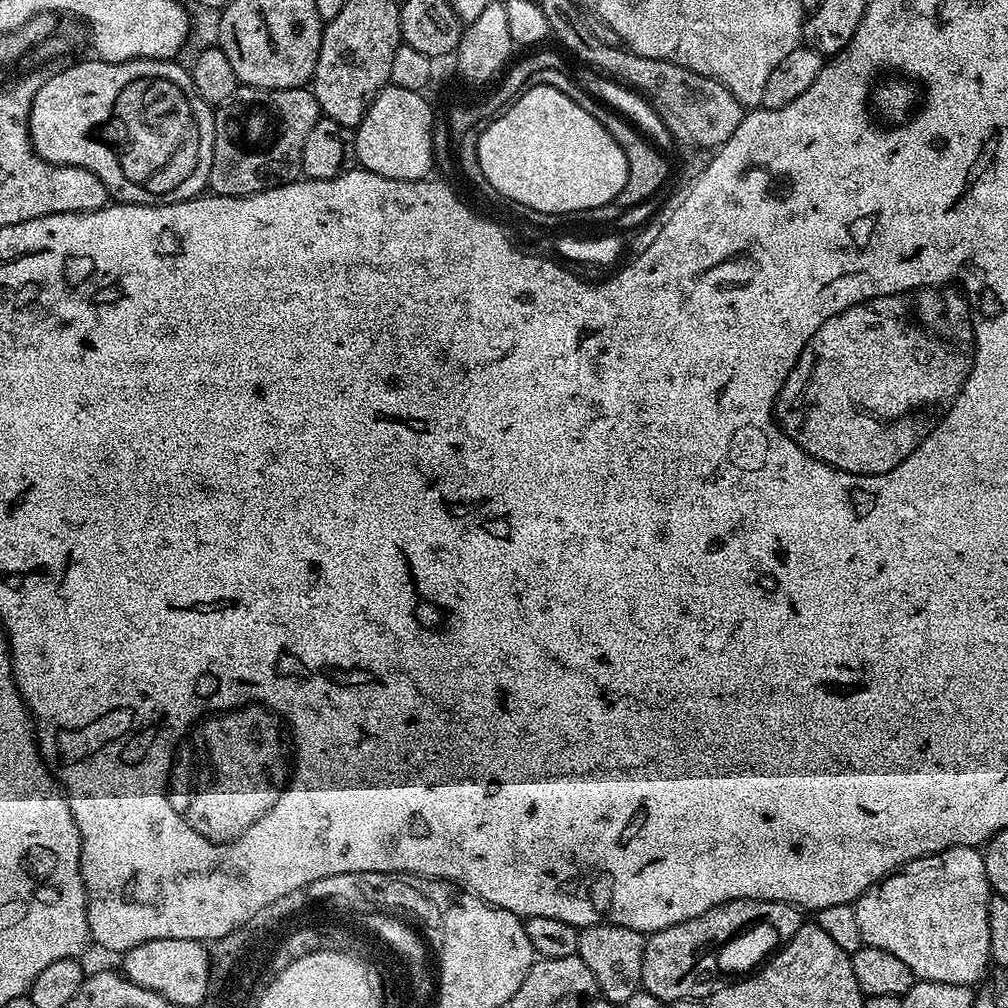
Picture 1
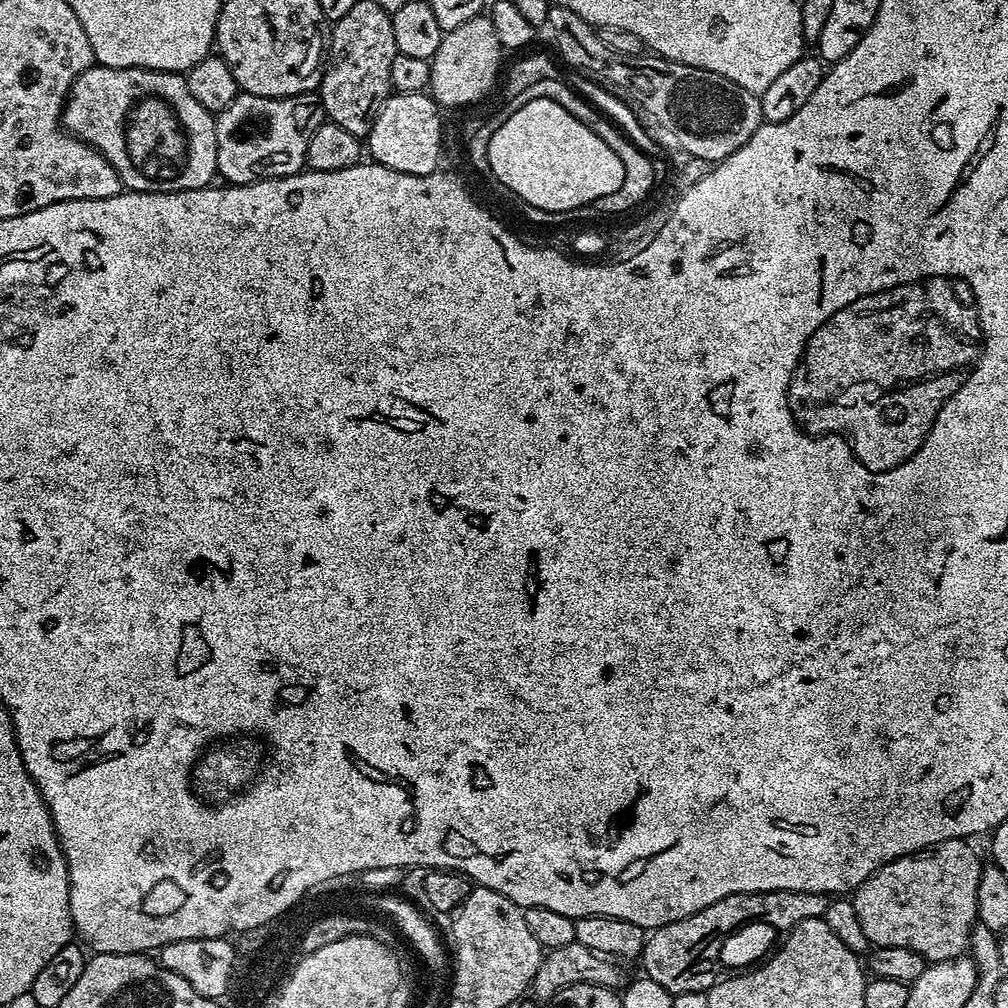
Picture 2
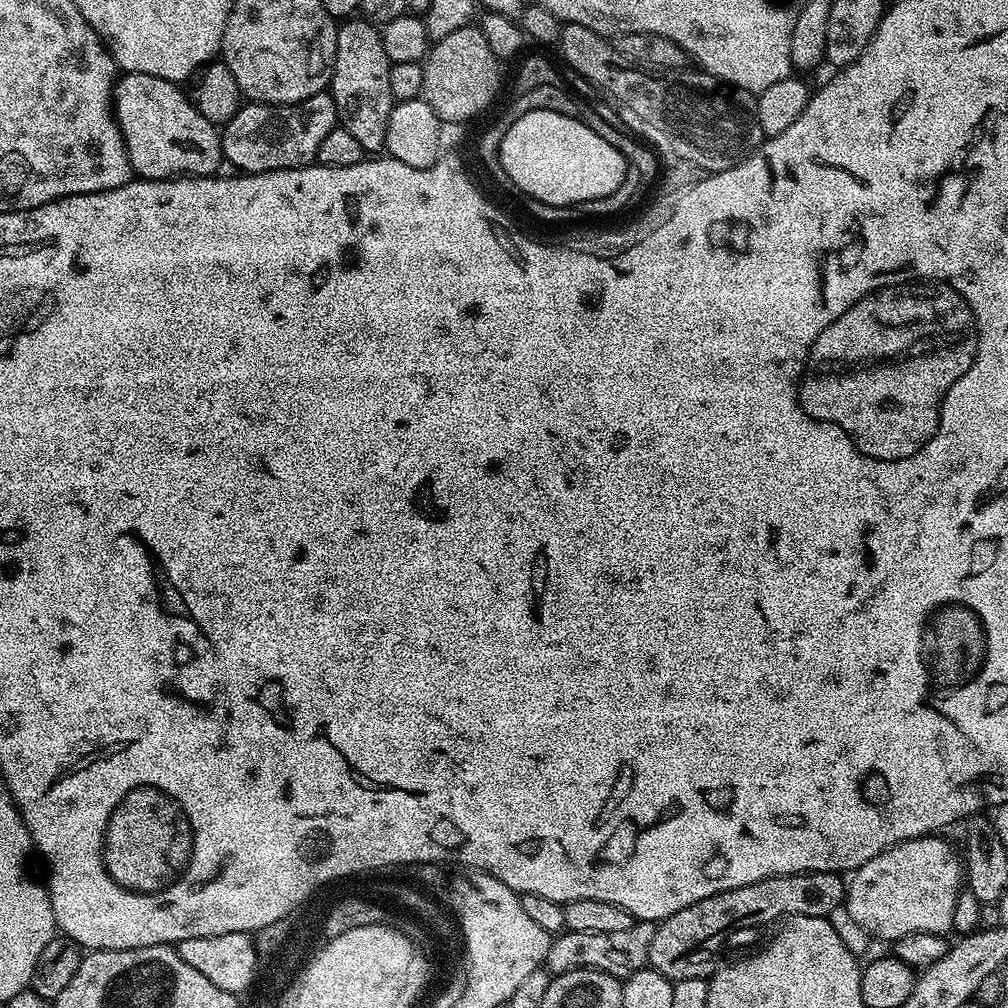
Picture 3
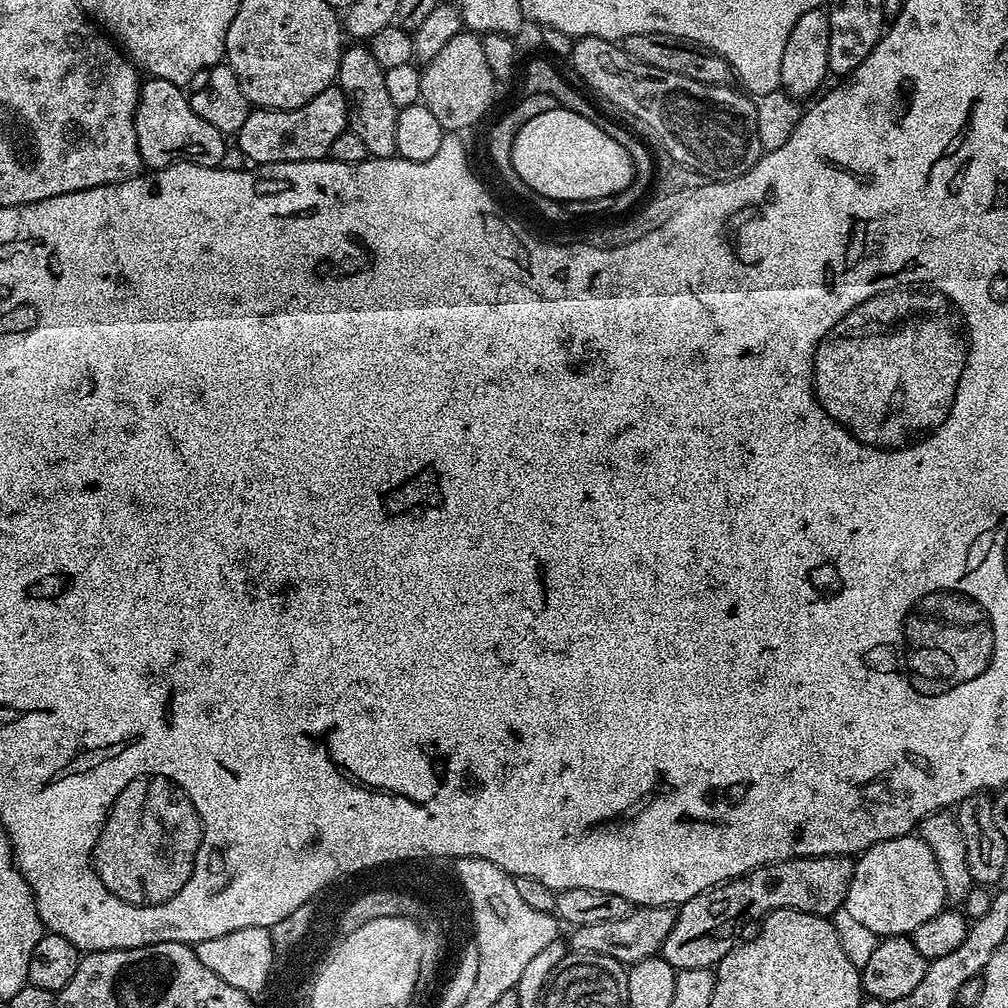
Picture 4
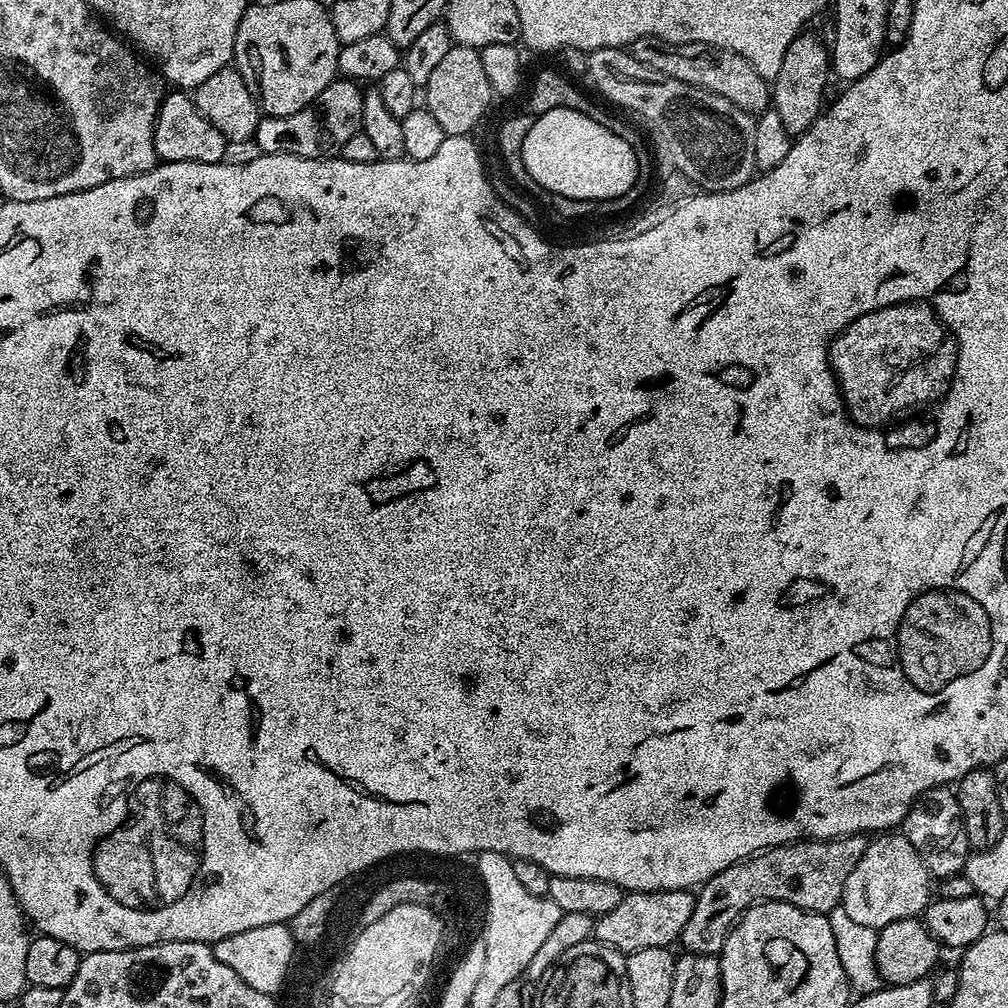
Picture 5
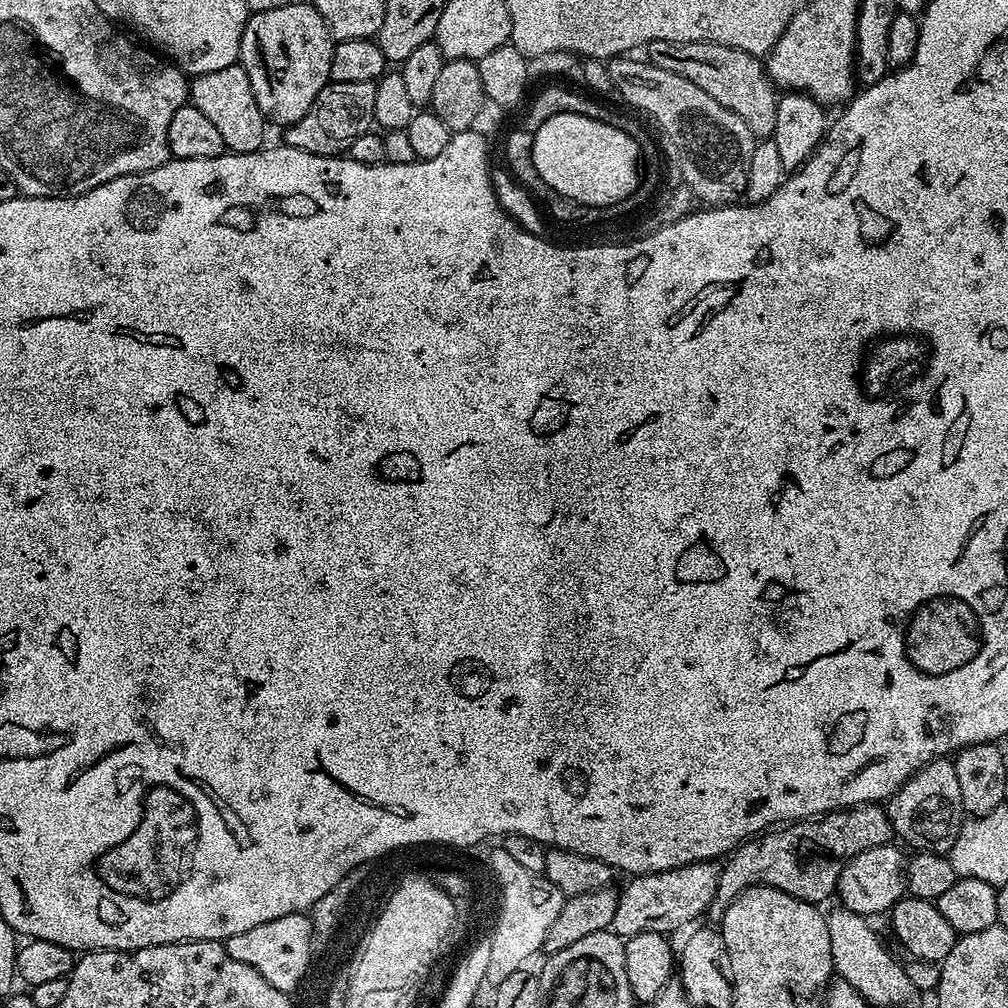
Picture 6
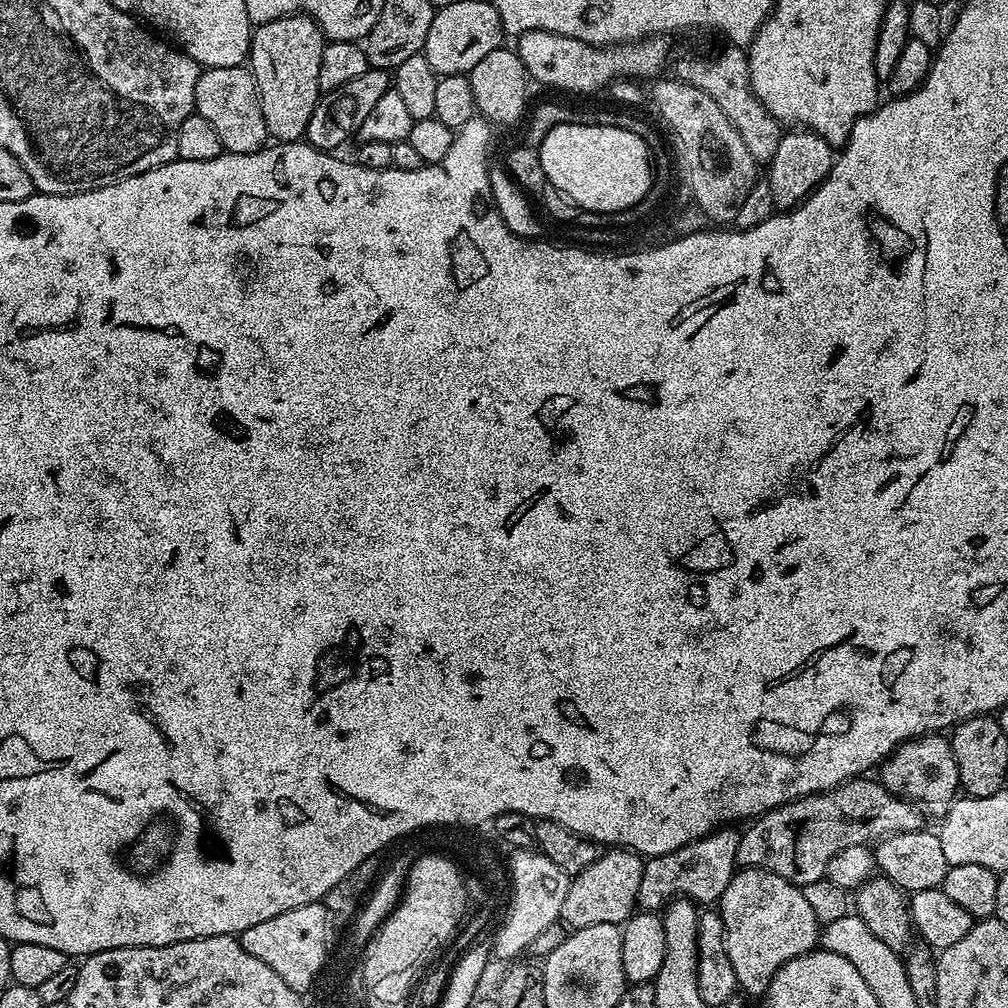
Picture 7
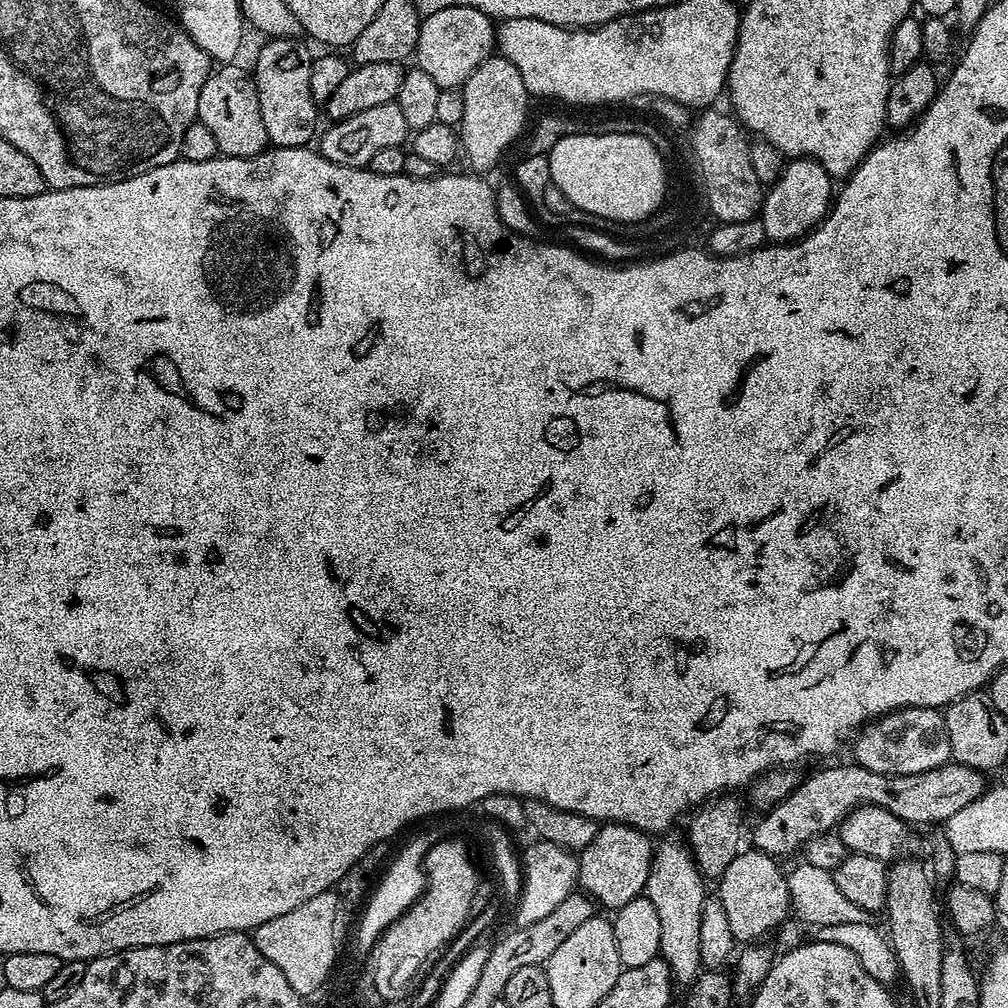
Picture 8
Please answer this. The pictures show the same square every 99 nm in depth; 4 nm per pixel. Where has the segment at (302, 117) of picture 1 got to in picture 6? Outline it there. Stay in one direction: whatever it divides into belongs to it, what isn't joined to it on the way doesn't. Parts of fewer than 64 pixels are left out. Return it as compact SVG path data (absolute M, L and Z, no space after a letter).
M373 81L330 82L318 94L314 106L310 106L305 116L283 129L283 143L287 147L310 154L339 157L347 153L354 138L358 138L373 127L376 119L375 101L376 84Z

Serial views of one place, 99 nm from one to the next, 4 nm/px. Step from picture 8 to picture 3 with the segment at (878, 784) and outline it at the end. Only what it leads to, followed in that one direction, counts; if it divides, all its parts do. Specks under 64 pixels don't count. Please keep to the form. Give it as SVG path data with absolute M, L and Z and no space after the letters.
M834 872L775 876L754 882L750 886L738 886L702 902L694 902L694 906L686 906L686 910L678 910L678 914L670 914L670 918L659 921L650 942L648 964L658 974L673 982L686 978L708 978L716 971L716 955L731 932L736 932L739 928L756 928L759 924L775 925L781 918L794 916L828 918L845 900L845 881Z

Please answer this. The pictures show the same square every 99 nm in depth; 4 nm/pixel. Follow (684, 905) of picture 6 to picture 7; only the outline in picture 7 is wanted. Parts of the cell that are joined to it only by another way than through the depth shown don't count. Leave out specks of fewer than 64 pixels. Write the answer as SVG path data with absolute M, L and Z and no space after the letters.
M730 826L713 829L713 832L702 839L679 847L670 854L662 856L649 856L644 860L642 882L638 886L637 905L643 911L659 913L667 908L671 899L680 897L695 903L717 903L730 878L737 871L737 850L740 841L739 831Z

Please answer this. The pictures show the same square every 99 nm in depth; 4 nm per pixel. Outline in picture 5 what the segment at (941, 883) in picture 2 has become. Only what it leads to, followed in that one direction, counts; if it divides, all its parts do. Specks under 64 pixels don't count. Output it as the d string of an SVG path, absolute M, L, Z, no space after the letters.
M880 834L869 843L866 854L858 858L858 866L850 870L840 902L854 922L879 930L890 922L923 913L930 903L928 880L930 873L924 859L903 834Z

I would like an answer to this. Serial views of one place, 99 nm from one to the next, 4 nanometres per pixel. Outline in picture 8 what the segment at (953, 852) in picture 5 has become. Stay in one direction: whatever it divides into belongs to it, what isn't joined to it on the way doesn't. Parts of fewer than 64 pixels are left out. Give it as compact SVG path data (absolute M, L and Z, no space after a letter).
M897 708L894 712L877 716L875 720L865 724L860 729L855 737L855 744L855 763L861 764L866 770L874 770L874 774L886 774L887 776L922 774L926 770L941 768L943 764L952 760L950 734L946 730L944 713L938 708Z

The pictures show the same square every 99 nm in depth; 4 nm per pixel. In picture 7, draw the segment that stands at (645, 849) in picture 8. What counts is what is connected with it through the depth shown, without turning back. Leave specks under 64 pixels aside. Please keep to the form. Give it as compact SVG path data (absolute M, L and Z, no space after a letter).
M609 847L601 851L600 857L593 864L569 879L560 920L572 930L599 924L623 925L637 911L636 898L643 869L644 860L629 849Z

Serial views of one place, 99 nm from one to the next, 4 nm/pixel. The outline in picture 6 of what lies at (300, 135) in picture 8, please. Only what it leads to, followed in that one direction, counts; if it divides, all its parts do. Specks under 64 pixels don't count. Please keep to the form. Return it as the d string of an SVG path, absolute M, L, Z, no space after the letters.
M315 3L278 6L274 10L252 12L249 15L238 63L244 67L258 98L265 121L279 126L298 122L314 106L318 94L332 80L330 58L334 41Z

